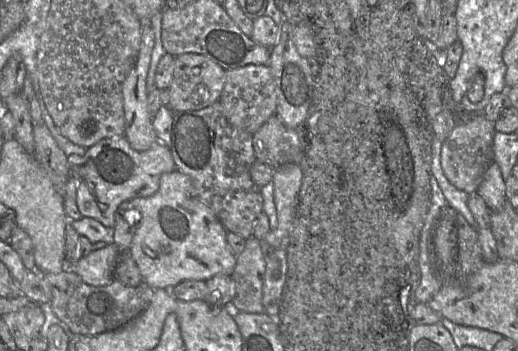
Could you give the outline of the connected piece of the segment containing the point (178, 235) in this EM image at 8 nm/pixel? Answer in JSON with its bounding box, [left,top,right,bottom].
[128,170,237,290]

